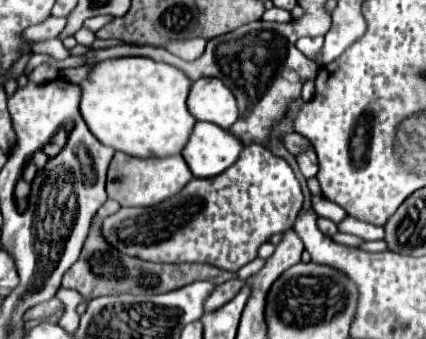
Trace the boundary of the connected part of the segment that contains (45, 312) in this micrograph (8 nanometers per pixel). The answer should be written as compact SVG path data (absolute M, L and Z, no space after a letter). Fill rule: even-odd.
M52 298L50 302L44 302L44 304L38 304L38 306L30 308L30 310L24 314L24 318L26 318L26 320L32 320L32 318L48 318L48 316L52 316L56 310L62 310L62 308L64 308L62 302L60 302L58 298Z

